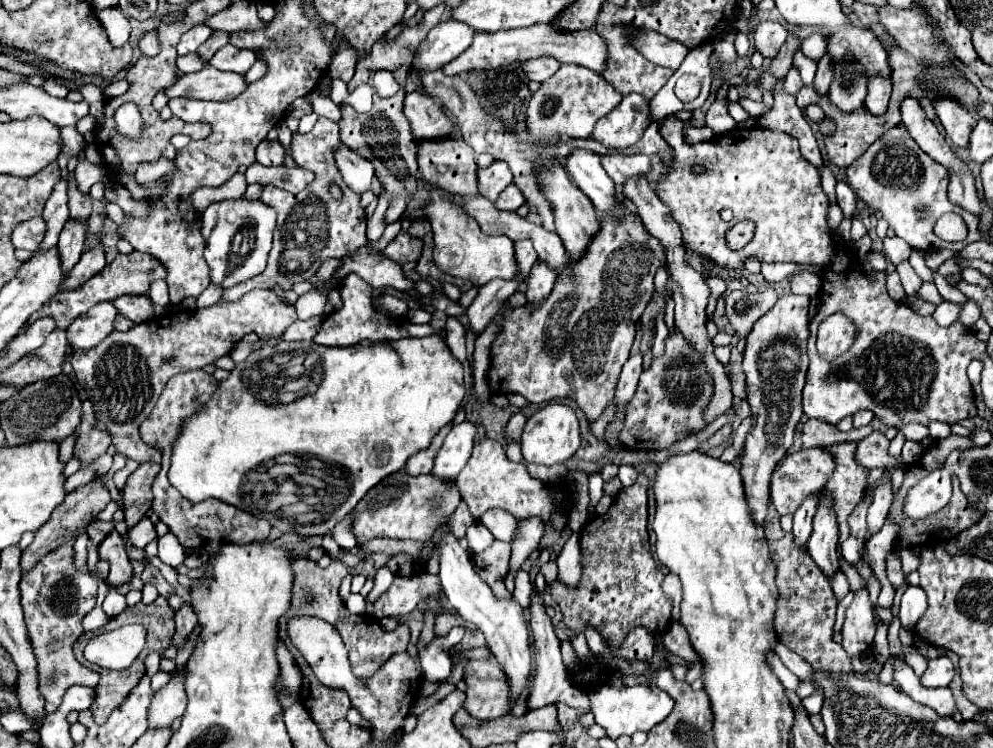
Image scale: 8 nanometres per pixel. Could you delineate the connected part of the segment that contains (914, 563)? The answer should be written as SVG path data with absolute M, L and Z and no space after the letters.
M899 550L899 558L901 558L901 566L903 566L905 574L909 574L909 572L919 568L919 558L913 556L909 550Z

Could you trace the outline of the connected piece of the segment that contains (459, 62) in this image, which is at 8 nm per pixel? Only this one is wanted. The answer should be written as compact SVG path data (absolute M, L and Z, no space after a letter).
M537 24L537 26L527 26L521 30L499 30L497 34L485 34L485 32L475 34L473 44L463 54L459 54L453 62L449 62L443 68L443 74L455 76L455 74L471 72L471 70L491 70L491 68L499 68L511 62L523 62L523 60L531 60L539 56L553 56L563 64L579 64L597 74L603 74L607 66L607 48L605 48L603 38L595 32L595 28L567 34L567 32L559 32L557 28L549 24Z

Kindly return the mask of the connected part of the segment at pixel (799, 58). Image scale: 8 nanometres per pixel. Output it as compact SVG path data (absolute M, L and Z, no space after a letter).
M797 52L793 64L799 68L801 78L803 78L803 84L811 84L813 78L815 78L815 72L817 72L817 62L813 62L811 58L803 56L803 52Z

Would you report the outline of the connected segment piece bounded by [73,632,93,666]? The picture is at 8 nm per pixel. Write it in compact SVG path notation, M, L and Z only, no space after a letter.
M85 632L85 634L73 644L73 654L75 654L75 658L77 658L83 666L89 666L89 662L83 658L83 648L85 648L85 644L87 644L89 638L93 638L93 632Z

